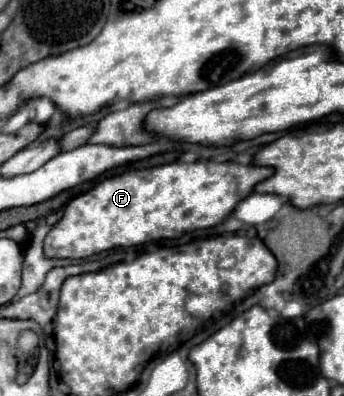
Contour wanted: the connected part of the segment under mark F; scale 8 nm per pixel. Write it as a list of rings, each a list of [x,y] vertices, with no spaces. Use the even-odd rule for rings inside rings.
[[[174,162],[104,178],[66,206],[62,220],[44,240],[44,254],[48,254],[48,258],[78,260],[112,248],[178,238],[190,230],[218,226],[246,196],[254,192],[256,184],[272,174],[274,168],[254,164]]]

